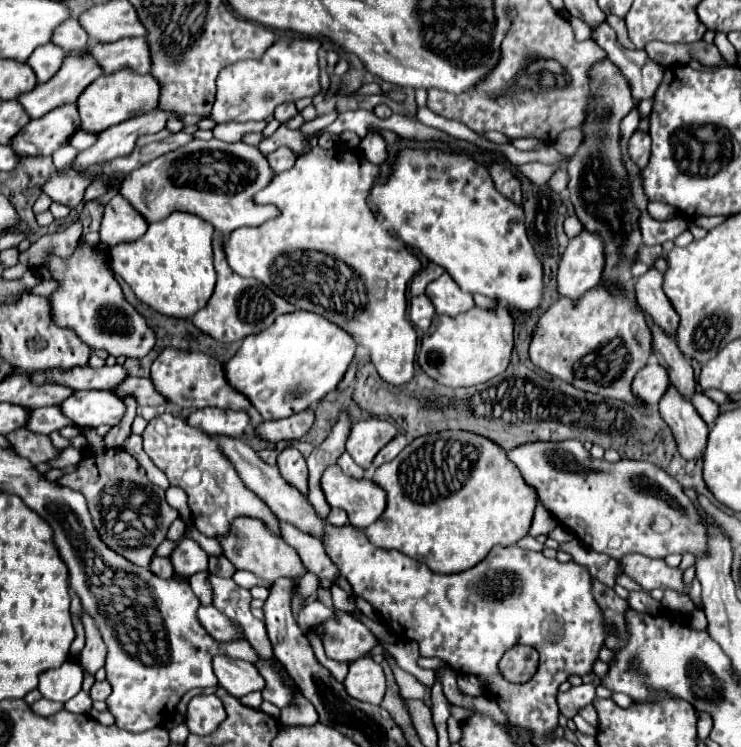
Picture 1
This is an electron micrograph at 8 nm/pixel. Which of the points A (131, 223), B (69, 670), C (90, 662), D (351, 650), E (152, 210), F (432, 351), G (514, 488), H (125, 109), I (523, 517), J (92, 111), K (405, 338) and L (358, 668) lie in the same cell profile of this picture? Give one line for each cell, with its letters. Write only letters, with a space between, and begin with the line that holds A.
A
B
C
D
E
F
G I
H J
K
L

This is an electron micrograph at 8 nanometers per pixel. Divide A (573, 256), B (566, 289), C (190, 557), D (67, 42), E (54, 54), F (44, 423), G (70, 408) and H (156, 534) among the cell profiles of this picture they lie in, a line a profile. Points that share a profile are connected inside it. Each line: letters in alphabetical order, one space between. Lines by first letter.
A B
C
D
E
F
G
H

